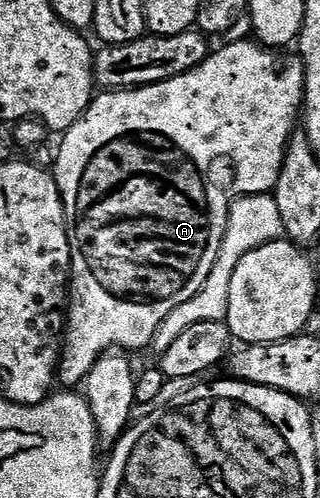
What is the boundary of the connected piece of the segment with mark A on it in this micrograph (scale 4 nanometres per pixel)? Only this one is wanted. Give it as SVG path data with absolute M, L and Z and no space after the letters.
M252 39L224 45L217 53L216 50L209 52L208 57L200 65L178 74L177 77L154 82L152 85L142 85L140 88L117 88L115 91L104 91L93 96L88 110L70 128L63 130L61 137L64 138L60 141L60 150L54 153L54 176L64 204L64 222L68 228L72 272L66 328L58 366L58 381L59 384L64 384L61 386L79 386L104 353L112 350L147 350L162 319L166 319L166 315L170 315L174 307L186 303L186 299L194 299L202 283L206 283L206 275L210 275L210 267L214 267L214 259L218 259L218 251L226 235L228 209L232 202L238 197L249 197L259 193L271 194L275 190L284 162L284 153L297 128L304 103L304 65L300 62L299 56L283 57L284 55L280 51L265 49Z

